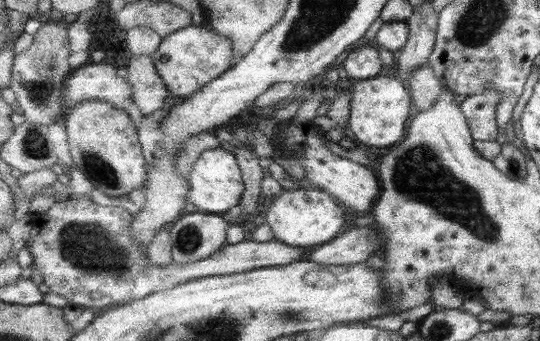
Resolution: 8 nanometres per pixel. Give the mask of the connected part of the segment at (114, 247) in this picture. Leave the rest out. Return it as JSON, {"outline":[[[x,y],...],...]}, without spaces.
{"outline":[[[72,165],[69,169],[69,185],[74,194],[66,201],[58,199],[46,212],[33,215],[34,230],[27,247],[34,254],[35,267],[50,291],[65,297],[72,306],[91,309],[125,306],[188,281],[284,266],[302,261],[312,252],[313,248],[292,246],[278,240],[246,240],[228,244],[210,258],[198,262],[174,262],[172,266],[158,266],[150,260],[149,246],[138,242],[132,234],[132,221],[136,216],[122,205],[102,206],[94,202],[90,196],[94,189],[91,180],[76,166]]]}

